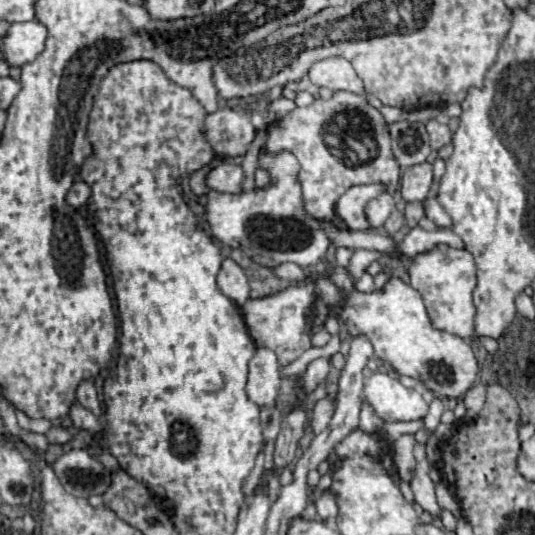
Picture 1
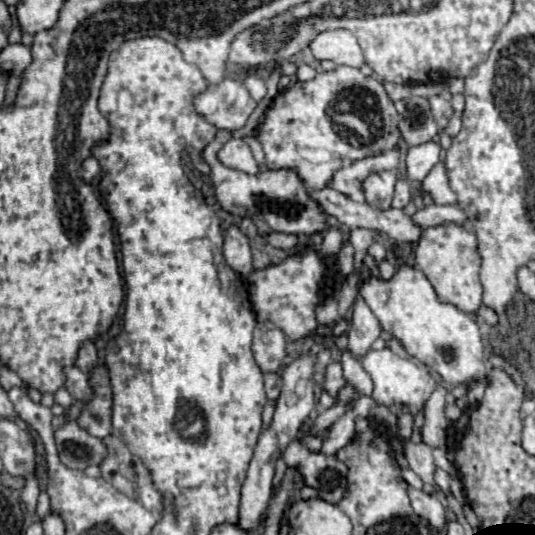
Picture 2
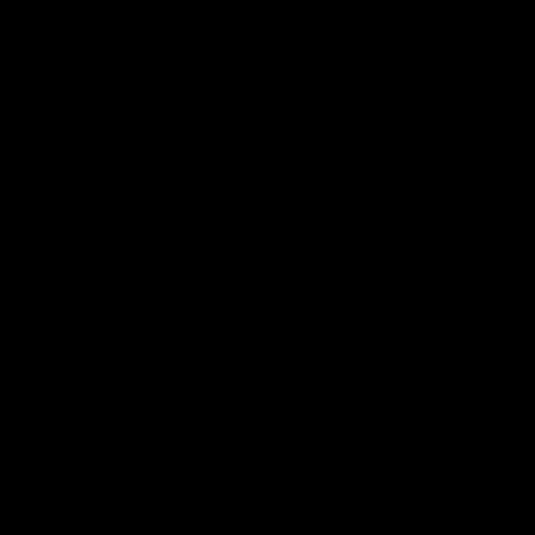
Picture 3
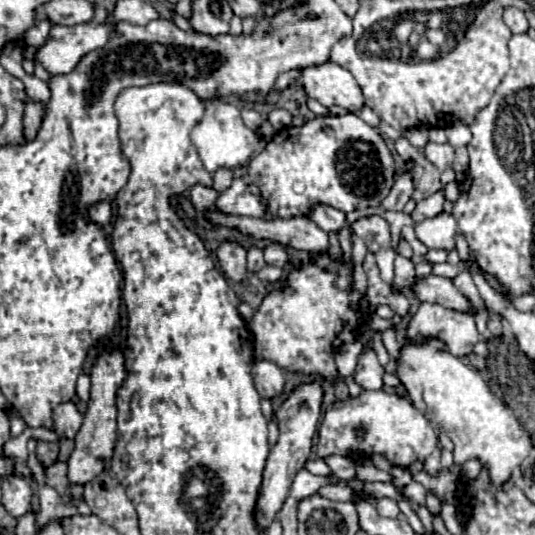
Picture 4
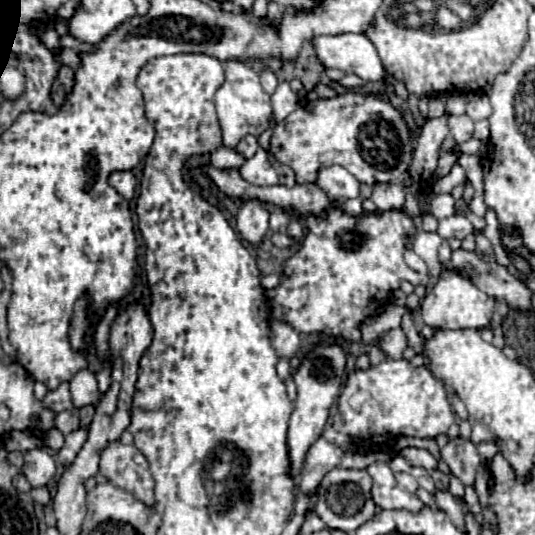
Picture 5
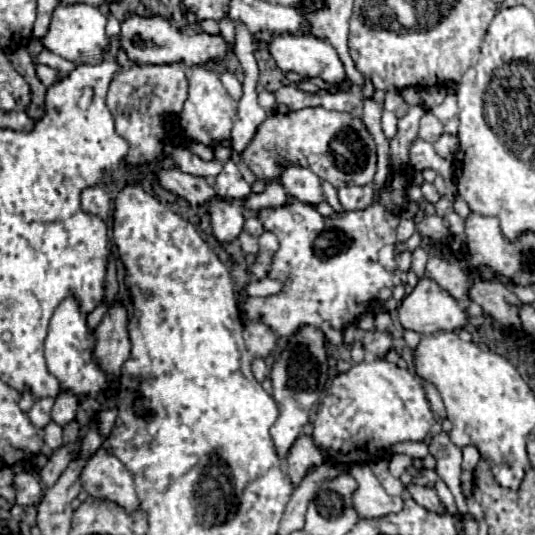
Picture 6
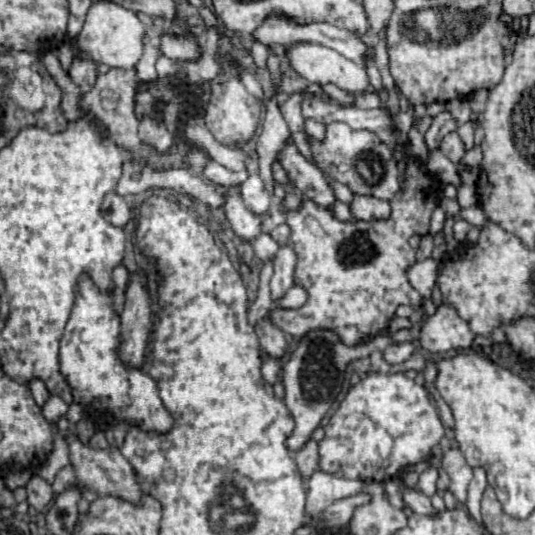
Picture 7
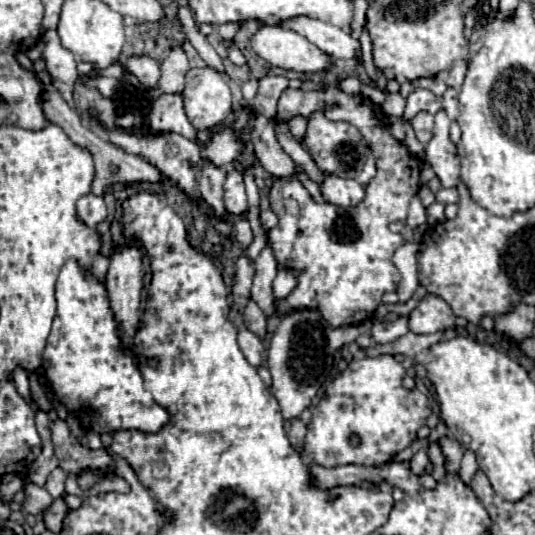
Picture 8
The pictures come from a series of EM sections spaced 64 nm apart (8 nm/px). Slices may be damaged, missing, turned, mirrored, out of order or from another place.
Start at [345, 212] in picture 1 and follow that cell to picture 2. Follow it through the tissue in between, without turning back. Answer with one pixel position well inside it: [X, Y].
[350, 181]

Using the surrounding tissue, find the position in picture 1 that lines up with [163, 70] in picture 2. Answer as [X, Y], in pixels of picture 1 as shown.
[156, 96]

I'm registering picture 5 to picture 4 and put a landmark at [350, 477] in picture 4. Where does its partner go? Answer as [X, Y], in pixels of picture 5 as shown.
[368, 449]

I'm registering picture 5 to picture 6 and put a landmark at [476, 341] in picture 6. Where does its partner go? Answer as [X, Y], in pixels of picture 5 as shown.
[498, 341]

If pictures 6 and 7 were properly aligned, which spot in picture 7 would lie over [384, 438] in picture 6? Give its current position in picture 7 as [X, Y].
[395, 453]

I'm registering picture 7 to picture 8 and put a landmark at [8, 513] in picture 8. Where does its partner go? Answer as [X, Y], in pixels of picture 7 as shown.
[16, 512]

